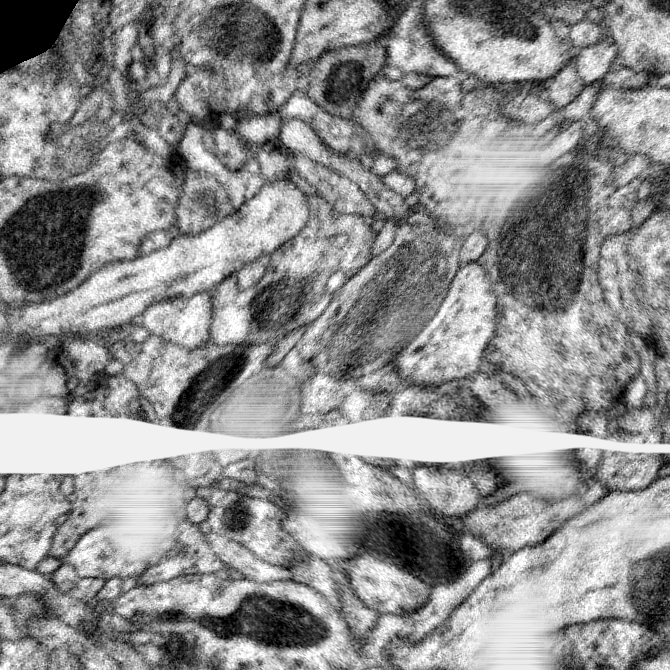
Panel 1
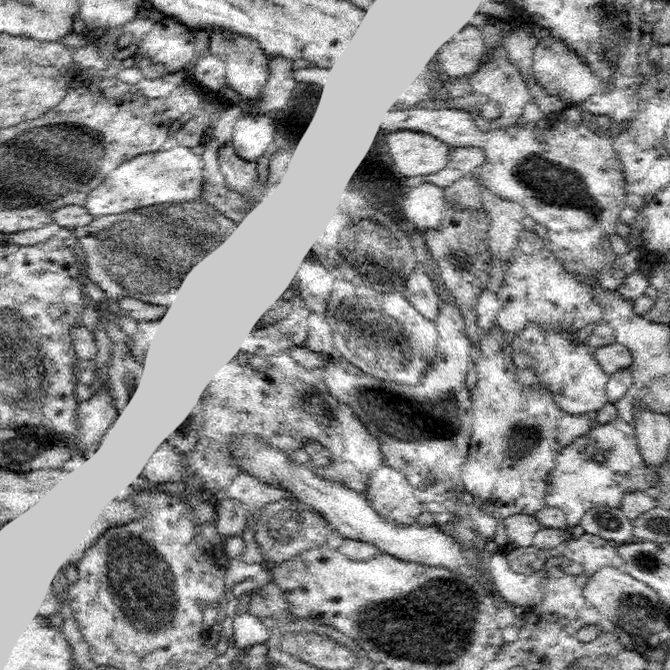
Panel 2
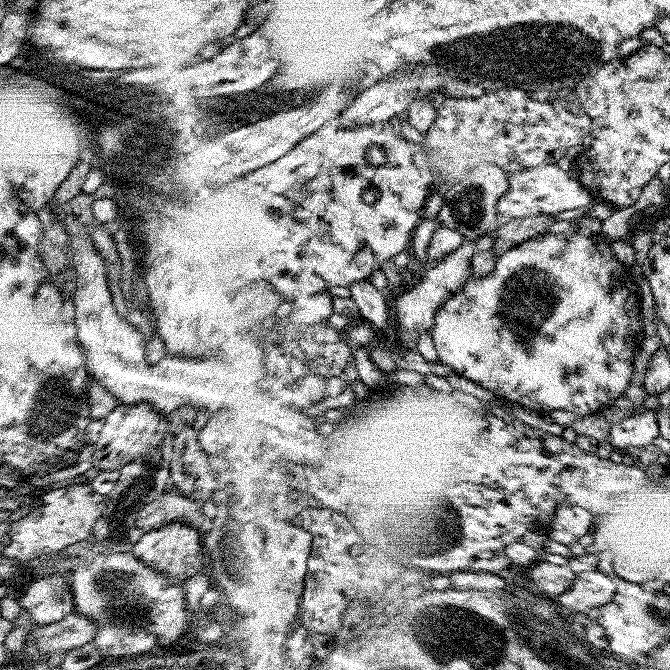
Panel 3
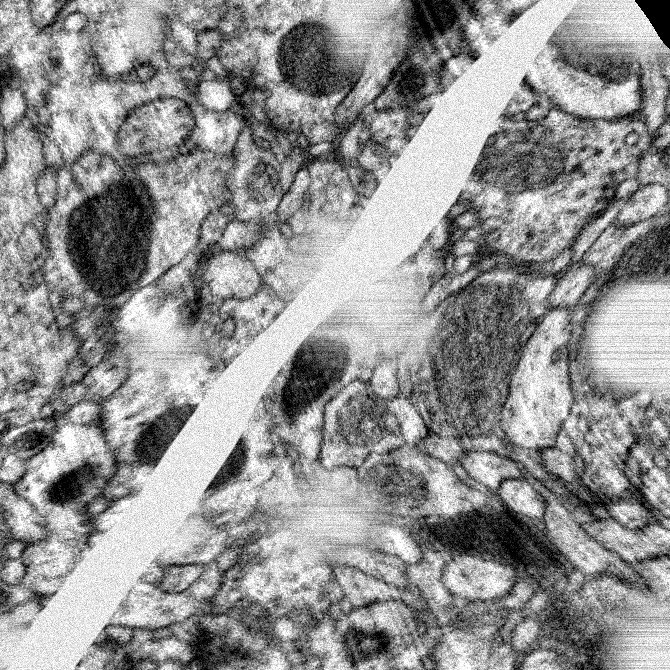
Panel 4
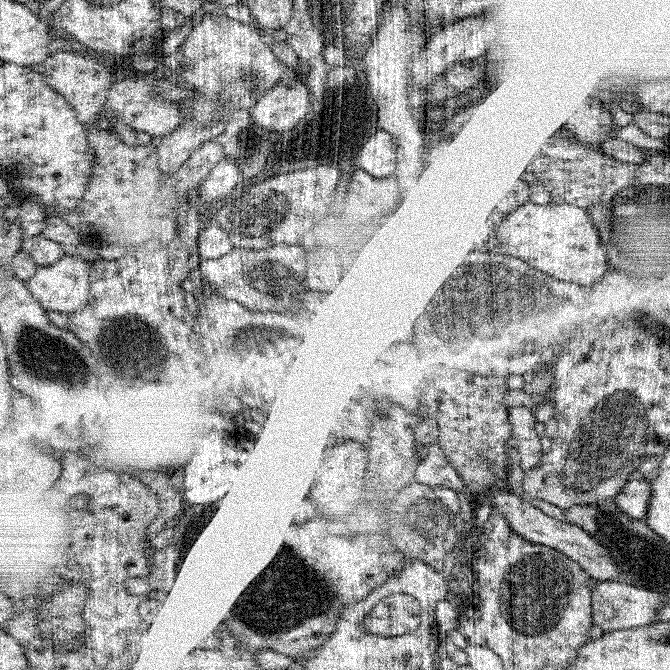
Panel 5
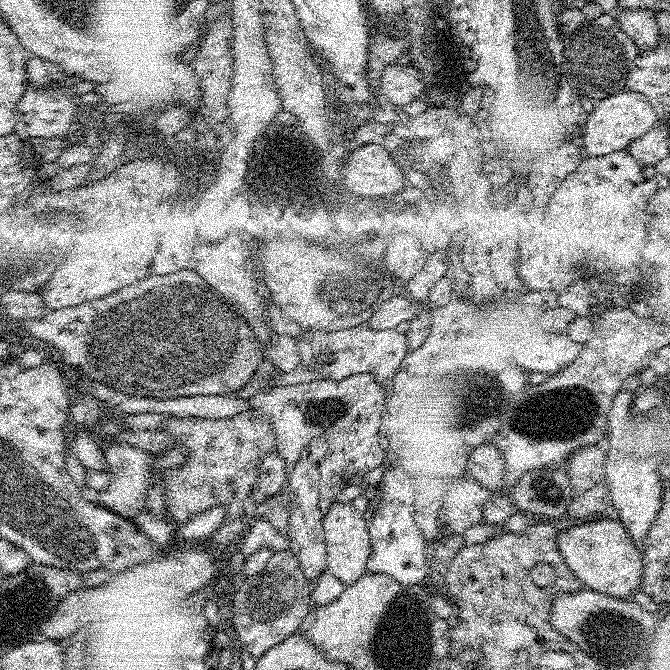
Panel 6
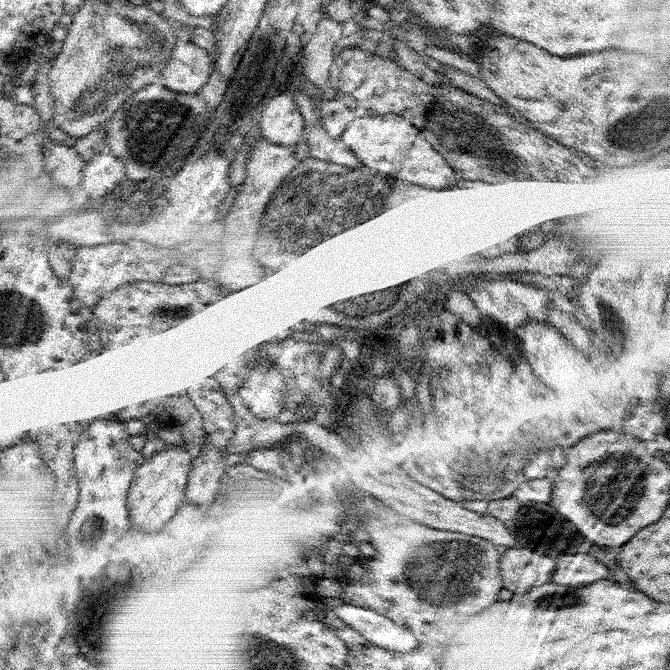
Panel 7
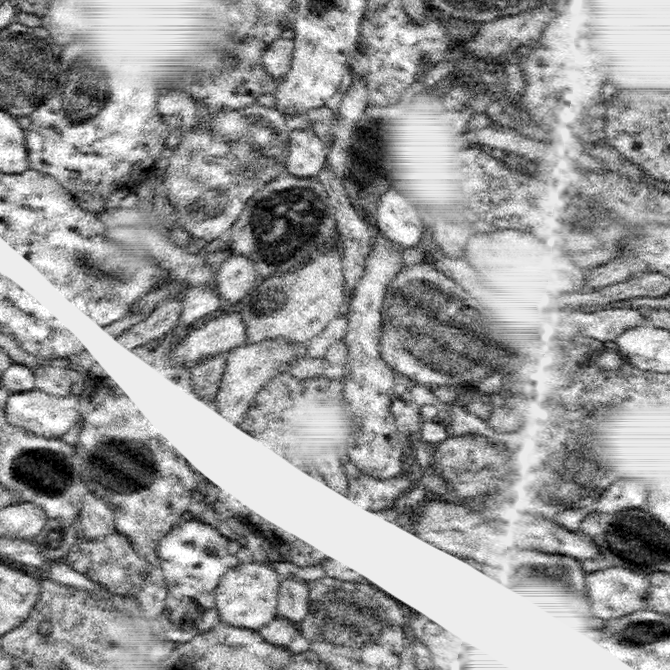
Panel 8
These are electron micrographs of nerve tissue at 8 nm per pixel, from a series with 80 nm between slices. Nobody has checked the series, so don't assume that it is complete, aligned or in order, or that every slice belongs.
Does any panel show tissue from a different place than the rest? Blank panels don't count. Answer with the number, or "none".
3

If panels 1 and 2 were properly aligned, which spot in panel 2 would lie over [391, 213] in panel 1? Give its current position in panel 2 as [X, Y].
[105, 322]

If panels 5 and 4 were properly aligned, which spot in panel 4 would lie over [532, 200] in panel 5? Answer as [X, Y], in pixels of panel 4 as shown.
[555, 441]

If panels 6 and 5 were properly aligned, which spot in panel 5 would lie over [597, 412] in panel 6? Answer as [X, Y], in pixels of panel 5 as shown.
[15, 353]

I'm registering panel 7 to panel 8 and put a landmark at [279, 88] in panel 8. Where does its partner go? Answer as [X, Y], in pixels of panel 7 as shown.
[168, 0]

